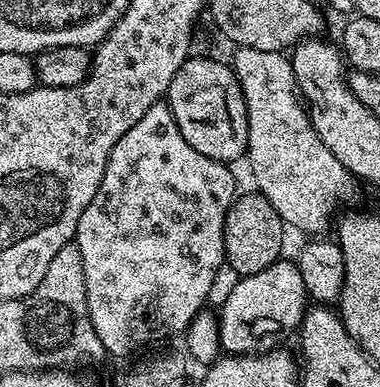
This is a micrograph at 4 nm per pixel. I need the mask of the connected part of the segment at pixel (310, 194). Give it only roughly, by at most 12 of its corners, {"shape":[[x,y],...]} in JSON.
{"shape":[[233,51],[257,193],[331,229],[356,179],[324,148],[285,53]]}

